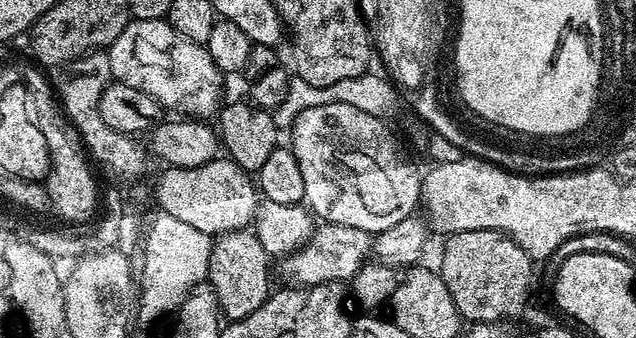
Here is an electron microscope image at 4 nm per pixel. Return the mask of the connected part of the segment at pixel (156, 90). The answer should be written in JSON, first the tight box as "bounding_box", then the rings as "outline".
{"bounding_box":[107,19,223,122],"outline":[[[130,19],[123,34],[119,34],[119,38],[115,38],[115,42],[107,50],[107,55],[116,83],[143,90],[143,94],[155,98],[170,113],[209,122],[223,107],[223,73],[217,69],[215,62],[211,62],[208,47],[183,38],[183,34],[171,27],[168,19]]]}

